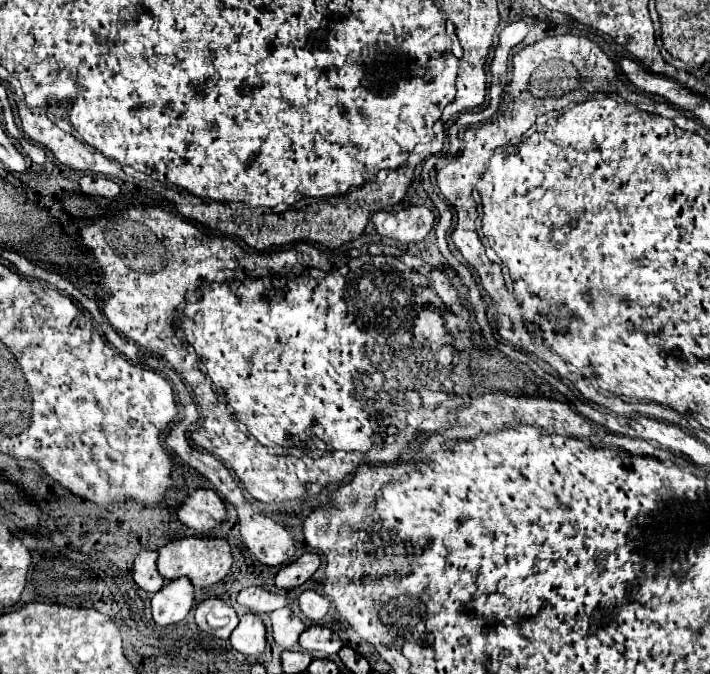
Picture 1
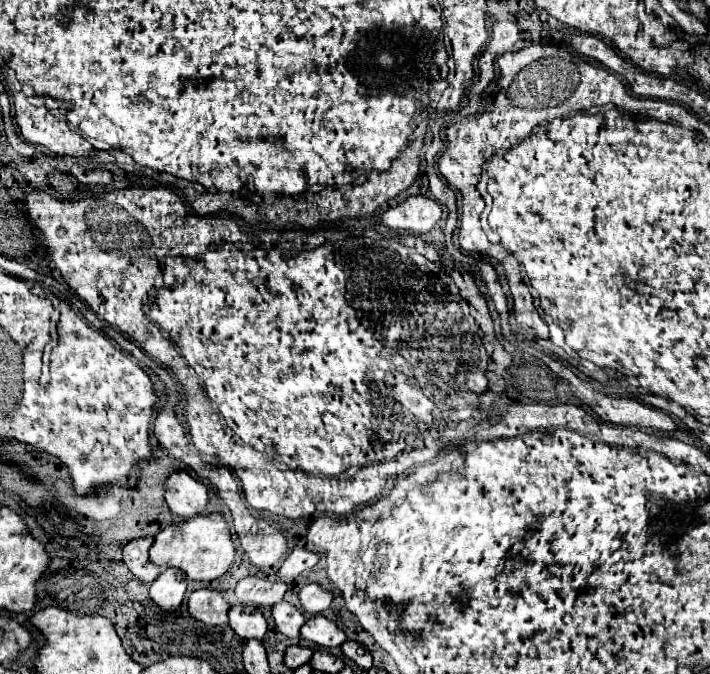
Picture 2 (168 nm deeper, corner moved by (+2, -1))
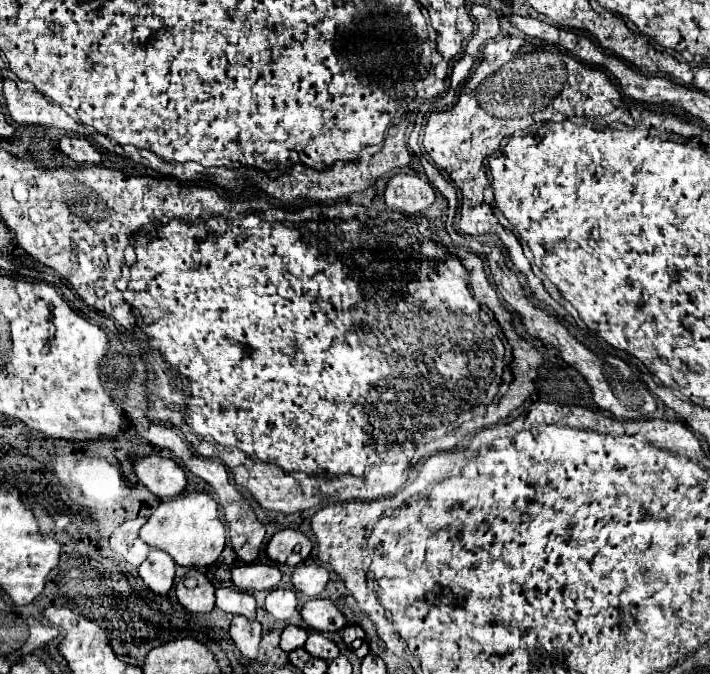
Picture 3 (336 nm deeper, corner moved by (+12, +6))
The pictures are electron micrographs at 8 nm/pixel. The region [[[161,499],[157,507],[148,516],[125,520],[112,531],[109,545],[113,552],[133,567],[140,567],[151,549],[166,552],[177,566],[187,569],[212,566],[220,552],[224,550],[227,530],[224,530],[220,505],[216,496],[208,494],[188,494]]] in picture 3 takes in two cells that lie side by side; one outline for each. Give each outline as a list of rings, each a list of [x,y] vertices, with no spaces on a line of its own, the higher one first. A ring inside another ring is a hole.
[[[189,492],[170,499],[161,499],[157,507],[148,514],[147,521],[139,531],[141,540],[151,549],[166,552],[184,570],[212,566],[224,550],[227,534],[216,496],[210,492],[210,496],[198,492],[188,494]]]
[[[147,516],[125,520],[112,531],[109,538],[111,550],[133,567],[140,567],[151,551],[150,546],[139,536],[140,528],[146,521]]]

